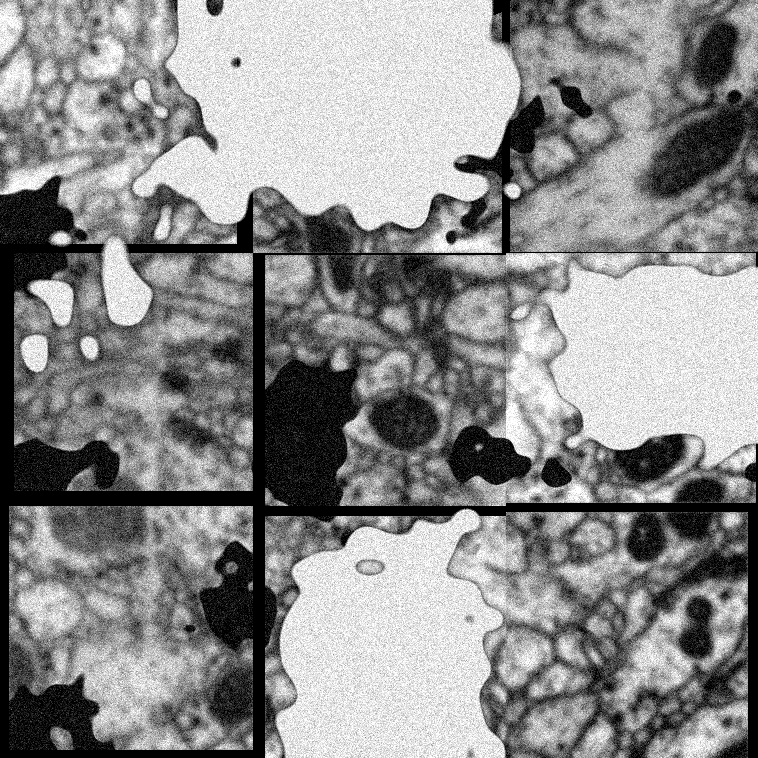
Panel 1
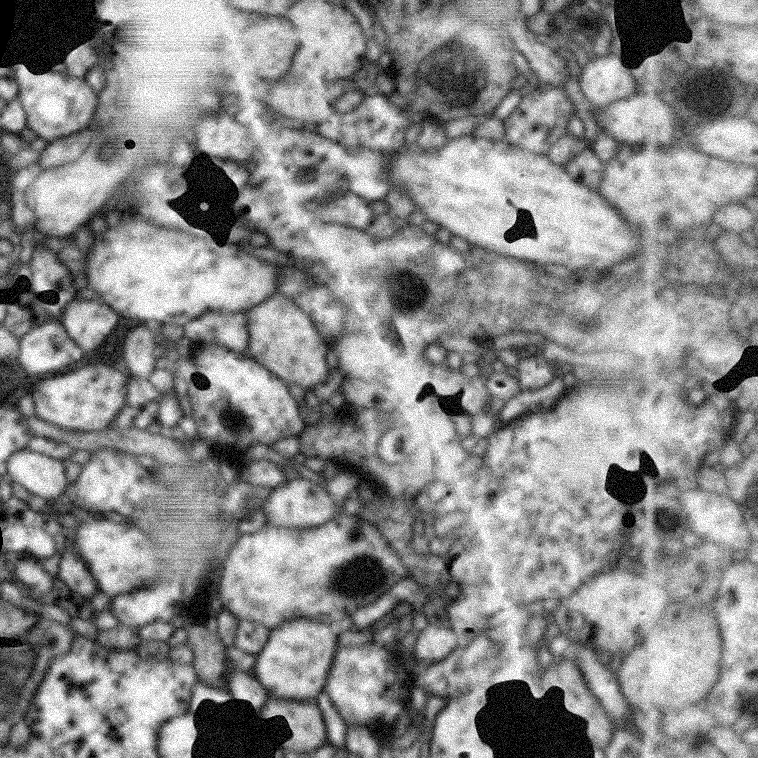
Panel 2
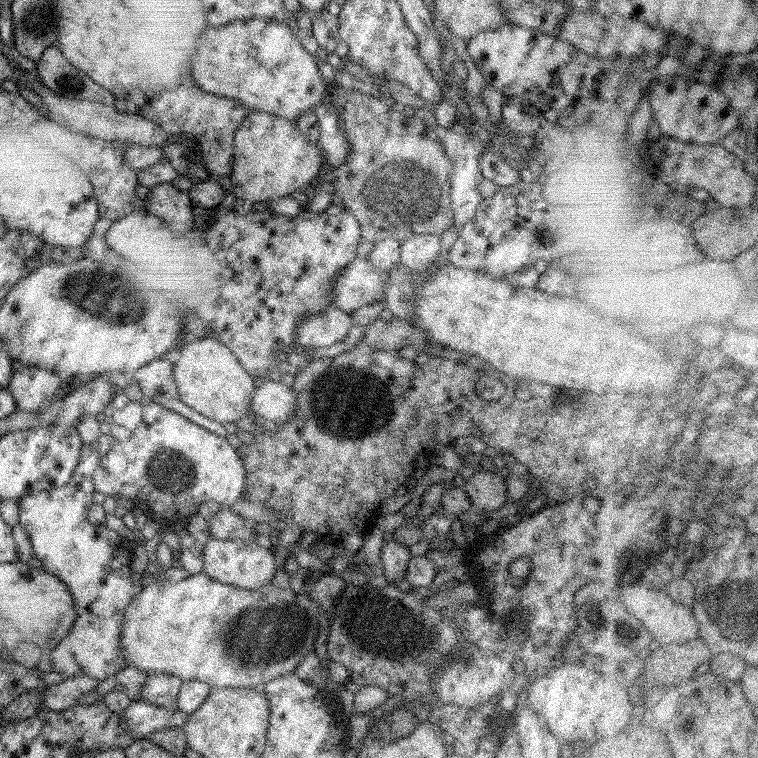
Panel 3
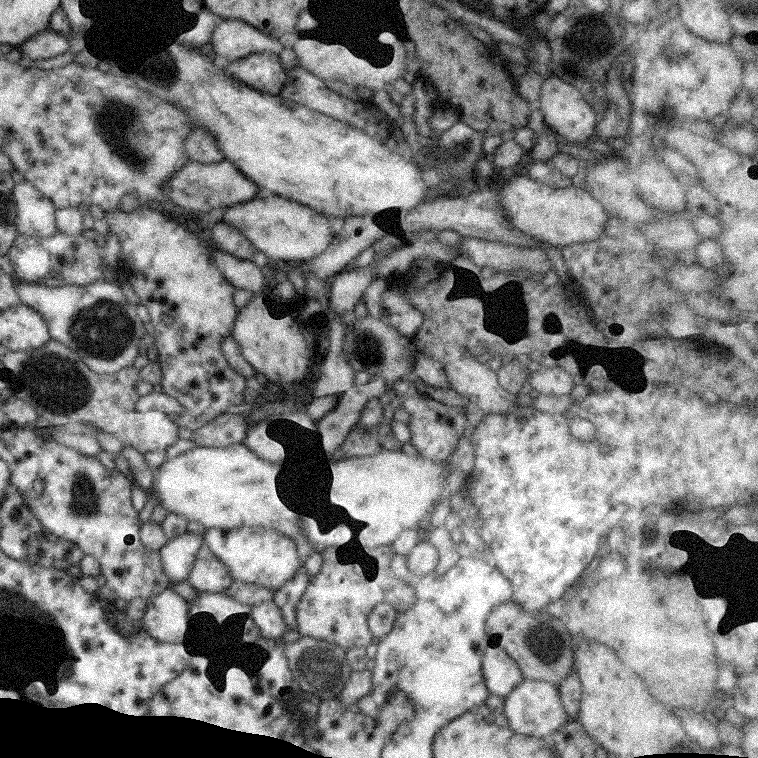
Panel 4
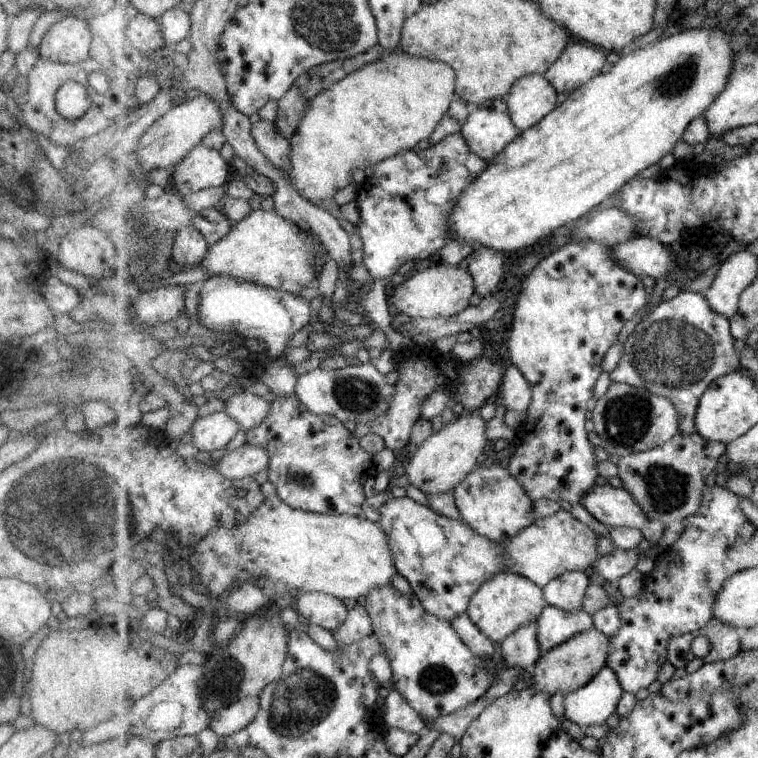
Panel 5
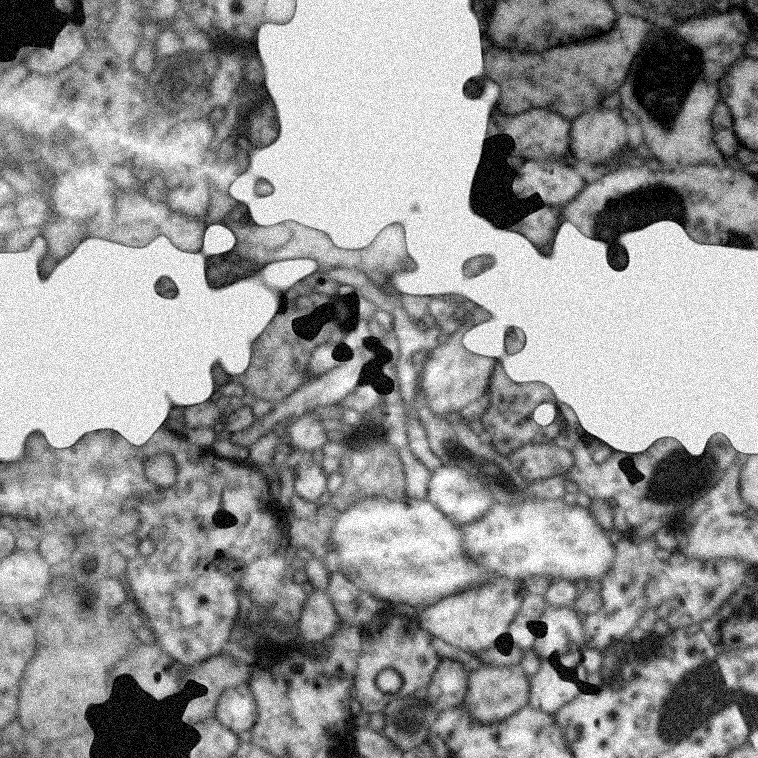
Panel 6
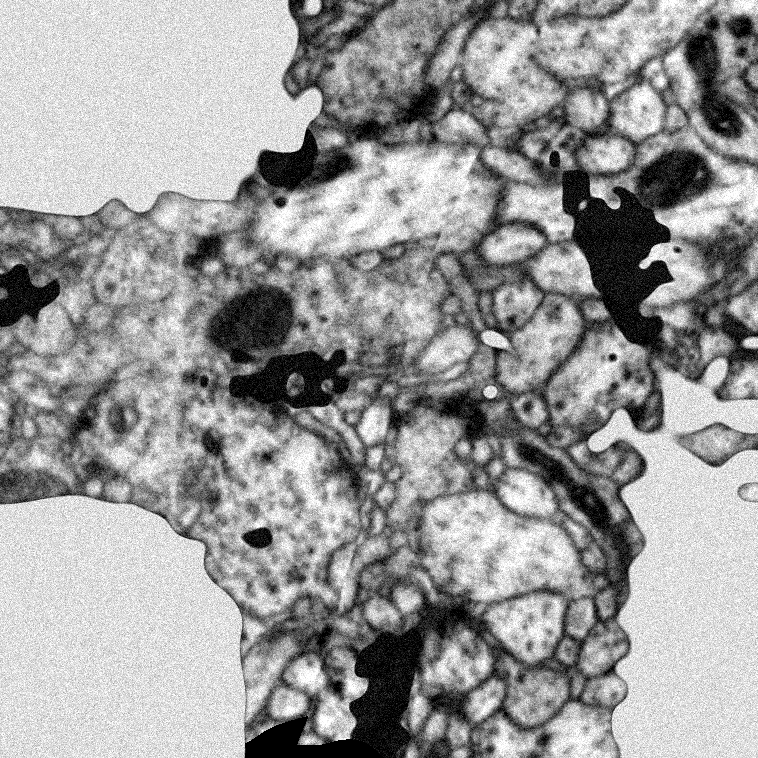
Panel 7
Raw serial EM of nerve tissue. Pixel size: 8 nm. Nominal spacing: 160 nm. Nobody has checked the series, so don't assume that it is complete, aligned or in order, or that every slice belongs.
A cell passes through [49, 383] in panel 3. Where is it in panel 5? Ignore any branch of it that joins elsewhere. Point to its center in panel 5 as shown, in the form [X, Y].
[735, 274]

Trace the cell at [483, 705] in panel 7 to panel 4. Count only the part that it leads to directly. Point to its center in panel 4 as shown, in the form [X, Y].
[266, 616]

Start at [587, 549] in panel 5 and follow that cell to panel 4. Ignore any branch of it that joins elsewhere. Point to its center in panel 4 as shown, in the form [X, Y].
[100, 408]

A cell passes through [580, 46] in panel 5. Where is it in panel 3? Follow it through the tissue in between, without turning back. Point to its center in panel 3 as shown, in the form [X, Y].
[175, 206]

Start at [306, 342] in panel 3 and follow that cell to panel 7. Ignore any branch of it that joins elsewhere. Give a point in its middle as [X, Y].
[511, 243]

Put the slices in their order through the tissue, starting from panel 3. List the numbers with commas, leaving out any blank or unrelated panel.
3, 2, 7, 6, 4, 1, 5

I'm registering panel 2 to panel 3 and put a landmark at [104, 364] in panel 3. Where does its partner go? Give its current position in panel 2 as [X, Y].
[165, 311]

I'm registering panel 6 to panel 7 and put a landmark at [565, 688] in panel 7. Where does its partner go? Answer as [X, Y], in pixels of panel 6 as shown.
[511, 691]

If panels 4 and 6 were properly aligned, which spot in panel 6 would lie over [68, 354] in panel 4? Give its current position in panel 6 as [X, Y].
[668, 445]

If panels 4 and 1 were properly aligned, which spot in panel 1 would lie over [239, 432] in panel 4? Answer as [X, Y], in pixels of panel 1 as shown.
[532, 548]

